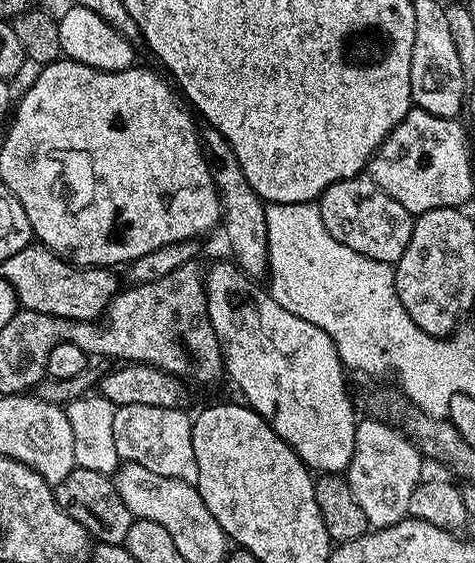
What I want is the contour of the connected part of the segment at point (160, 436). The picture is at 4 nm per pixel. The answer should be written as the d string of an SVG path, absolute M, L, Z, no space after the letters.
M124 406L123 408L114 409L114 417L112 418L112 434L116 438L116 454L119 461L127 464L139 464L147 470L153 470L156 474L164 474L164 478L176 478L192 485L197 485L198 471L196 470L196 450L192 450L192 420L188 415L185 416L182 408L165 408L164 406Z

